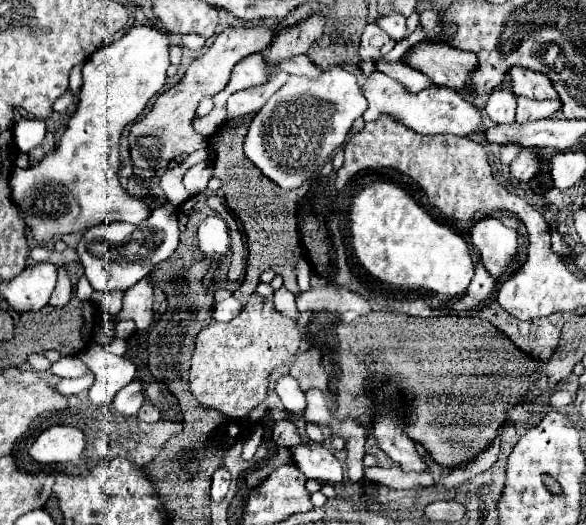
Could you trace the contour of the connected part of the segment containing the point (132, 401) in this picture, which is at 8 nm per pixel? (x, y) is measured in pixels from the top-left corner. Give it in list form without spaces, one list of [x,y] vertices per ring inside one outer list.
[[[133,380],[131,384],[127,384],[117,396],[115,396],[115,410],[119,414],[125,414],[125,416],[131,416],[131,414],[137,414],[139,408],[145,404],[145,394],[143,394],[143,382],[139,380]]]

